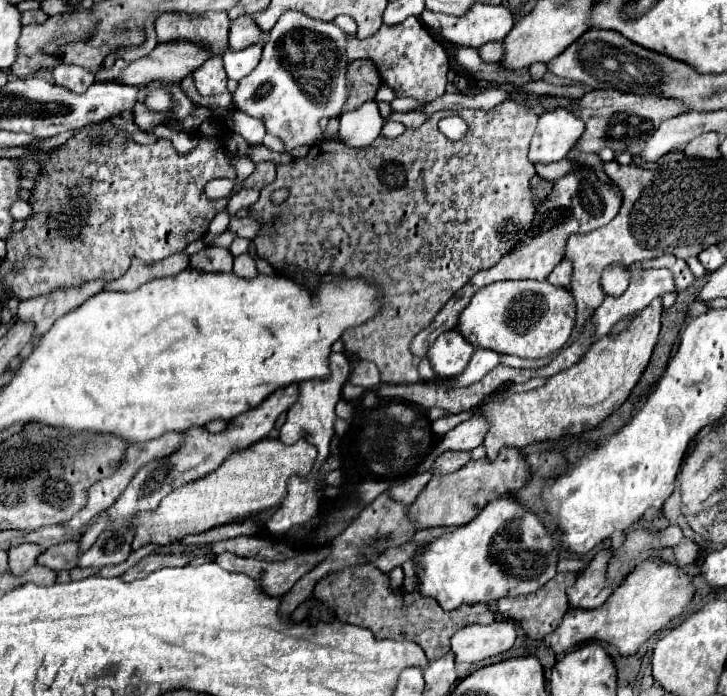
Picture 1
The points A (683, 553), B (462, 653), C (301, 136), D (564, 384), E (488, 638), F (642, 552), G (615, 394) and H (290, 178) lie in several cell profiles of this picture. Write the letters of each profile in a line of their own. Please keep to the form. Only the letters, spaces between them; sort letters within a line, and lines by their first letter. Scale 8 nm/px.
A
B E
C
D G
F
H

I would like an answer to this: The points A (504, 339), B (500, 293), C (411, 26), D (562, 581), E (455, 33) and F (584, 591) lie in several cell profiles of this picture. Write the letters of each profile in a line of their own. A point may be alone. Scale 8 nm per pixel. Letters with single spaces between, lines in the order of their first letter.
A B
C
D
E
F

